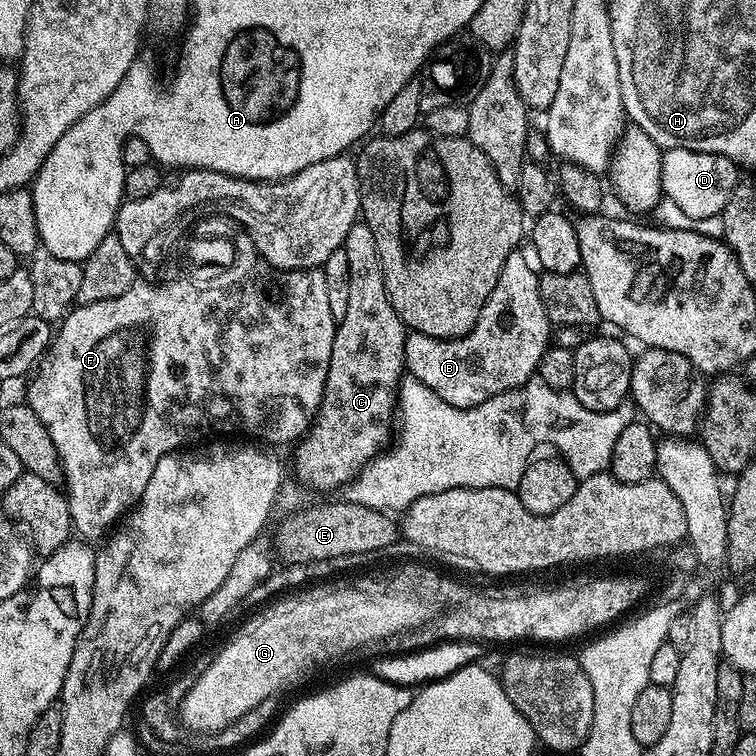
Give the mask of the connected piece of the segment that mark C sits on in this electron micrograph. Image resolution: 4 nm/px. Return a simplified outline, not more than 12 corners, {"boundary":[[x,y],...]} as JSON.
{"boundary":[[350,226],[346,318],[297,478],[328,492],[389,447],[408,332],[374,230]]}

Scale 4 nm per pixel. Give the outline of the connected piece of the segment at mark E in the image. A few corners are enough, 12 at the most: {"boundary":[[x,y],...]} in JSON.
{"boundary":[[322,504],[276,532],[285,565],[313,564],[398,540],[370,506]]}

